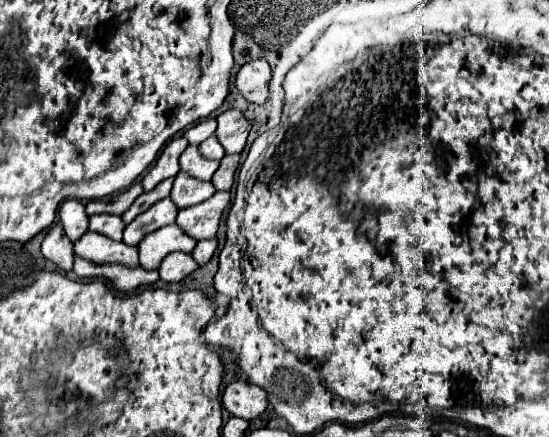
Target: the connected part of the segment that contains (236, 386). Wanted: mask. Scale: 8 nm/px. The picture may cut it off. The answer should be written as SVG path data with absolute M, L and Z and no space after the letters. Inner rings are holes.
M232 381L224 387L222 405L232 415L250 421L266 409L268 401L266 401L266 391L262 387L246 381Z

